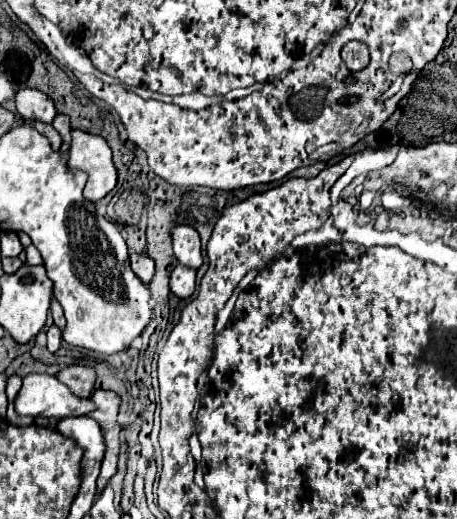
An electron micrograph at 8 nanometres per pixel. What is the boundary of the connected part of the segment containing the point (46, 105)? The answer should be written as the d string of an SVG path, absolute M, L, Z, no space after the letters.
M22 88L16 92L16 110L26 120L40 120L40 122L52 122L56 118L54 102L48 94L36 90L36 88Z

